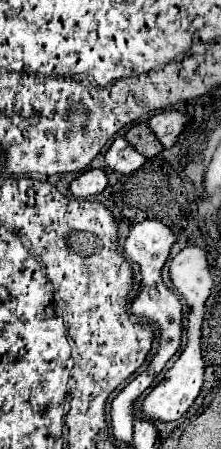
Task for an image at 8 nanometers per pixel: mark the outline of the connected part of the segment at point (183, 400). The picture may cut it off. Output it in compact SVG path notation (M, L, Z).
M194 328L194 338L188 338L182 354L178 356L178 360L172 364L172 368L168 370L168 374L164 376L164 380L160 384L156 384L148 396L142 402L142 412L156 420L156 422L170 422L170 420L178 420L194 402L194 398L198 396L202 384L204 384L204 360L202 360L202 350L200 350L200 332L198 328Z

